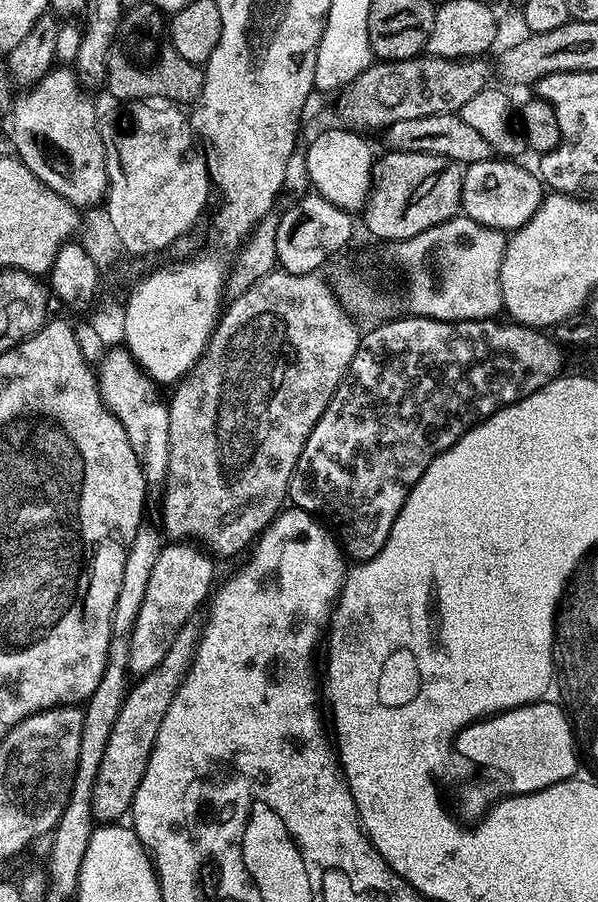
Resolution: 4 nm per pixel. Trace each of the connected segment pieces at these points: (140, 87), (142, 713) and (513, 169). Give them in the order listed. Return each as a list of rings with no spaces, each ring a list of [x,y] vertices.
[[[142,2],[137,8],[127,9],[124,19],[120,21],[120,36],[123,39],[109,53],[106,65],[106,85],[108,84],[108,92],[114,99],[120,100],[119,102],[148,102],[155,98],[160,102],[175,102],[180,106],[199,101],[200,92],[204,89],[204,73],[197,65],[186,62],[182,54],[178,54],[178,50],[168,39],[165,17],[155,3]]]
[[[189,620],[172,642],[166,656],[156,667],[139,677],[124,693],[124,701],[118,710],[118,718],[114,718],[114,726],[110,730],[110,738],[106,738],[106,750],[102,750],[102,762],[98,762],[98,772],[94,778],[92,787],[92,819],[96,822],[120,822],[129,815],[130,809],[136,798],[136,791],[142,782],[142,774],[146,774],[146,762],[152,753],[152,747],[156,744],[156,735],[162,724],[162,718],[170,706],[174,694],[180,689],[185,674],[191,667],[196,655],[196,647],[199,644],[199,625]]]
[[[493,158],[464,168],[460,206],[463,215],[484,228],[515,230],[536,213],[545,195],[542,181],[535,171],[527,172],[520,162],[508,158]]]

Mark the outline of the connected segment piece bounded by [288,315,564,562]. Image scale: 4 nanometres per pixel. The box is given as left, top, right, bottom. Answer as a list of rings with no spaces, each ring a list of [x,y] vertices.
[[[405,315],[404,320],[392,320],[389,324],[380,324],[377,328],[365,331],[360,337],[360,345],[356,348],[356,356],[350,362],[348,372],[341,380],[334,398],[326,406],[322,418],[314,426],[310,438],[306,438],[306,446],[294,466],[294,474],[288,483],[288,500],[303,512],[316,513],[319,519],[334,533],[345,557],[352,562],[372,560],[386,546],[386,538],[394,526],[394,518],[402,510],[408,497],[408,489],[413,488],[422,478],[426,466],[440,452],[447,452],[450,446],[458,442],[458,438],[469,435],[472,429],[483,420],[495,417],[496,413],[506,406],[518,404],[522,398],[542,390],[557,376],[561,375],[564,356],[561,345],[549,338],[543,331],[529,328],[515,322],[499,324],[499,319],[486,320],[431,320],[425,316]]]

